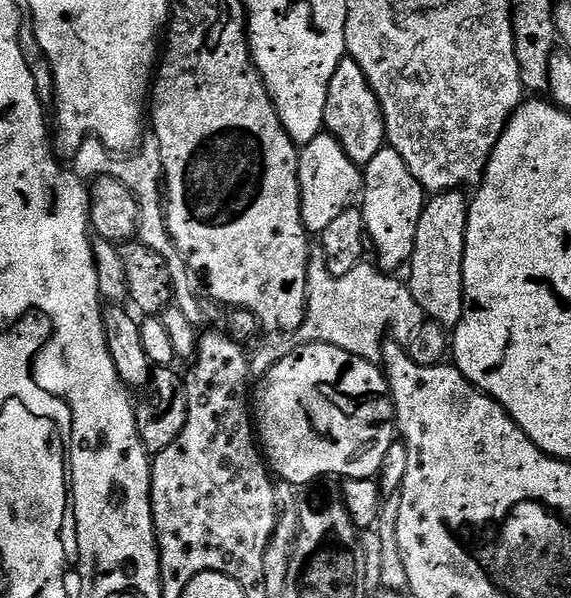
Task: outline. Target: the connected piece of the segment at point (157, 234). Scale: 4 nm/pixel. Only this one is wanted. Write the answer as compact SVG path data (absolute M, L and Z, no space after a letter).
M89 136L84 139L79 150L76 152L75 163L72 170L76 176L83 180L89 180L102 175L110 175L118 181L122 181L124 185L139 201L139 229L137 231L137 240L146 245L147 248L153 249L160 257L166 261L166 265L170 268L170 277L172 283L173 306L176 306L183 315L185 315L195 327L202 326L204 321L204 313L200 307L199 301L194 295L192 289L192 275L177 247L173 243L173 239L169 235L167 216L162 202L162 195L156 191L144 191L144 186L150 187L161 182L163 176L163 167L161 165L160 146L154 141L143 142L137 151L129 157L113 157L113 154L102 145L100 139Z

